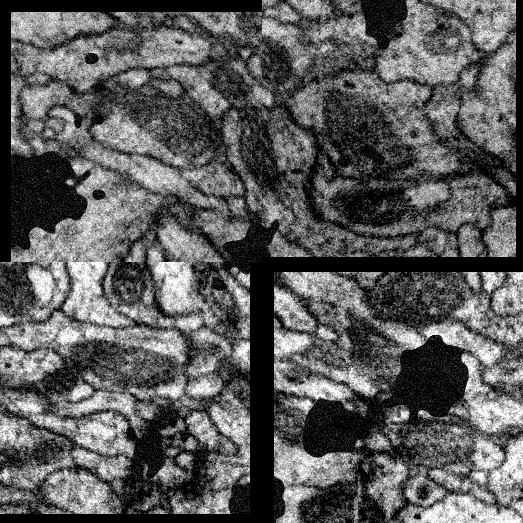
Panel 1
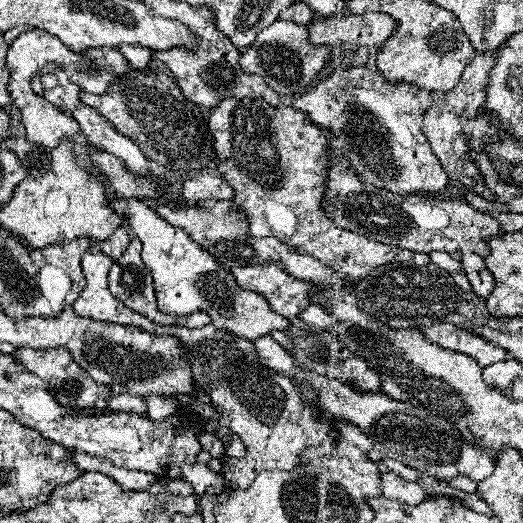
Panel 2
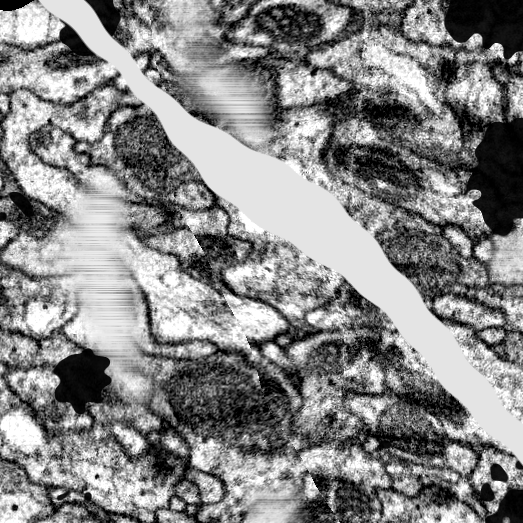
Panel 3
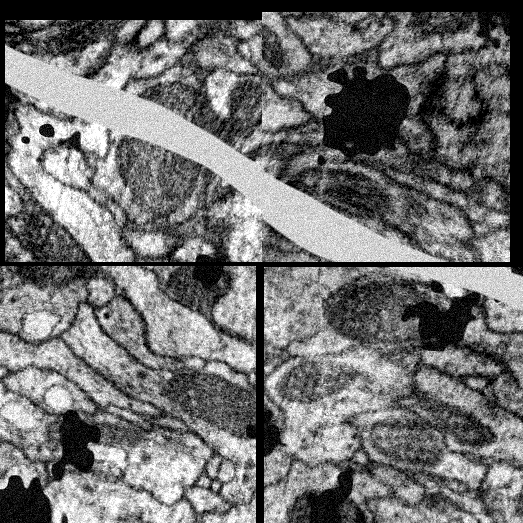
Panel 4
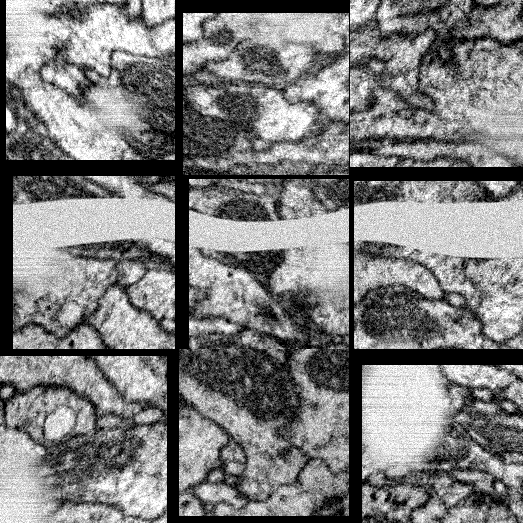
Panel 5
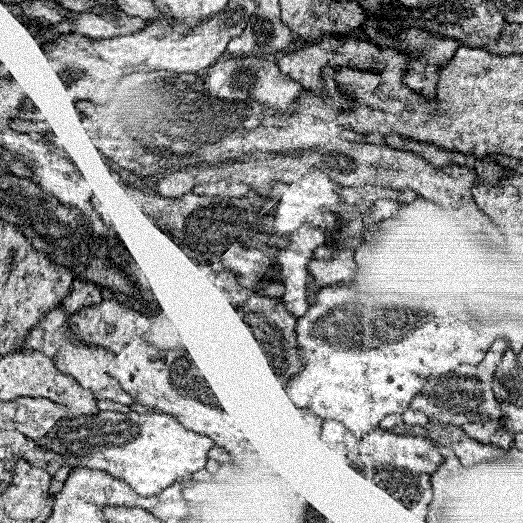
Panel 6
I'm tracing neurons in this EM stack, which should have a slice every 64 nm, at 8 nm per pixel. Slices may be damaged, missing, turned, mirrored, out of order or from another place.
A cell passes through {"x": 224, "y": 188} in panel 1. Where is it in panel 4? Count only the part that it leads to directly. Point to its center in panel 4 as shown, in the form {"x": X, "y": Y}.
{"x": 192, "y": 248}

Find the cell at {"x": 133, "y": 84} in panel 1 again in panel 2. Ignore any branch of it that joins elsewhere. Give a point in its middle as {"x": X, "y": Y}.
{"x": 138, "y": 57}

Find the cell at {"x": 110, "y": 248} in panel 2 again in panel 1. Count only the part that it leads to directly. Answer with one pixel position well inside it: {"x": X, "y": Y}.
{"x": 135, "y": 261}

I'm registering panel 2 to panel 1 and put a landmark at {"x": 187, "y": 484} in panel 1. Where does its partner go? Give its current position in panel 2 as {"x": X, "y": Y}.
{"x": 214, "y": 487}

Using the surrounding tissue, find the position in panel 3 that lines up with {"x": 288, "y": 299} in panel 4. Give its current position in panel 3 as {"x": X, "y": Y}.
{"x": 296, "y": 273}

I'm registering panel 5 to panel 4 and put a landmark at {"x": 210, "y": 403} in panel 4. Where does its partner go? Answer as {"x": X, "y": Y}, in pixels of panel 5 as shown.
{"x": 228, "y": 369}

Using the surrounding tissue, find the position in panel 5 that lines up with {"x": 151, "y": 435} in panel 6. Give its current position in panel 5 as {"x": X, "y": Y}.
{"x": 151, "y": 453}

